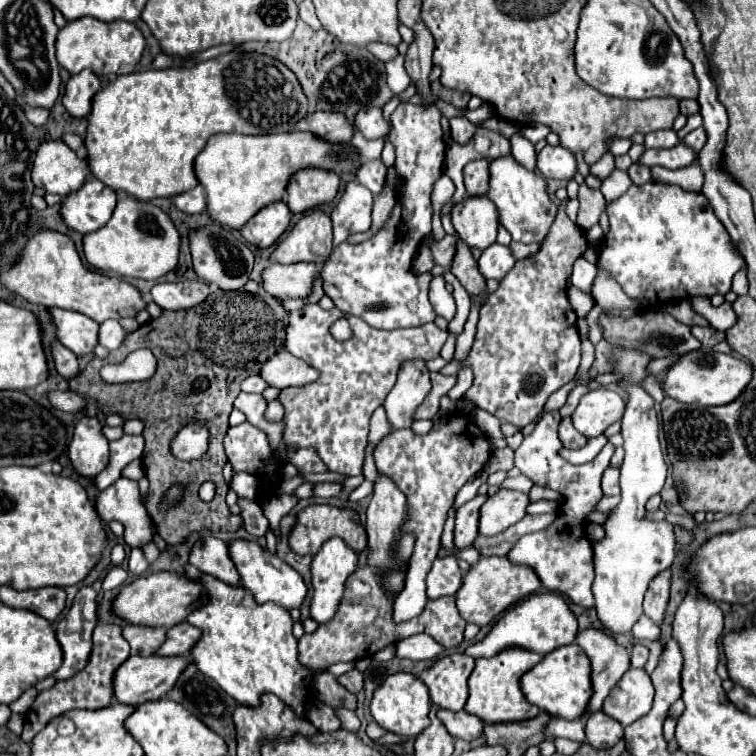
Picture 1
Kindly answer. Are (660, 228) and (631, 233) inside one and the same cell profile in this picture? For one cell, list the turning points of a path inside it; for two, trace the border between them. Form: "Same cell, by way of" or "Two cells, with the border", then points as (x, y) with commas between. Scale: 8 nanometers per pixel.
Same cell, by way of (645, 228)

